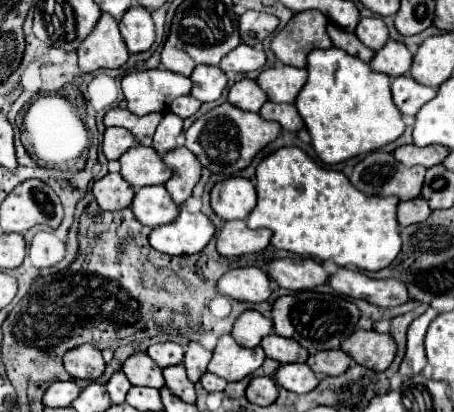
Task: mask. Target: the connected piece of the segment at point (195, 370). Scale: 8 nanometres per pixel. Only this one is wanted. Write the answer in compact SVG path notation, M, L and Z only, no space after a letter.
M189 341L189 345L185 347L183 365L185 365L187 375L193 383L197 383L199 377L205 373L209 361L211 361L211 351L205 349L199 341Z

